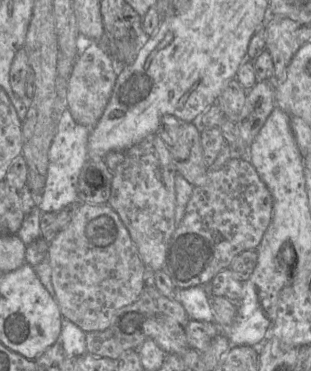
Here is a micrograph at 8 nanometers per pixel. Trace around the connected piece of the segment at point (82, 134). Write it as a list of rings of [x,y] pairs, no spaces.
[[[69,109],[61,114],[48,153],[46,183],[42,193],[36,196],[36,206],[42,212],[58,212],[68,204],[80,200],[77,194],[77,181],[83,165],[89,159],[87,144],[90,131],[86,126],[74,120]]]

